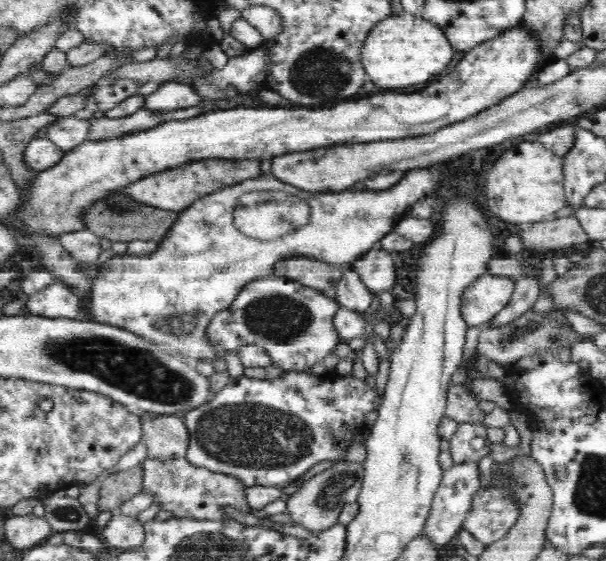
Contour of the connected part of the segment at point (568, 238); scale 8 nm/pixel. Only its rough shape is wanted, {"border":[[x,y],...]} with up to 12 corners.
{"border":[[575,216],[521,231],[525,249],[549,251],[590,241]]}

